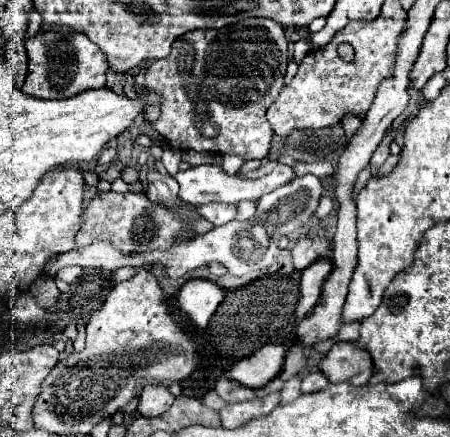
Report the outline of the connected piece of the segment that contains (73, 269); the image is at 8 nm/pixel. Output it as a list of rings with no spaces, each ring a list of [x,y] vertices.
[[[69,266],[64,267],[58,271],[58,279],[62,279],[62,281],[66,281],[68,285],[72,285],[77,280],[79,280],[84,275],[84,268],[79,266]]]

